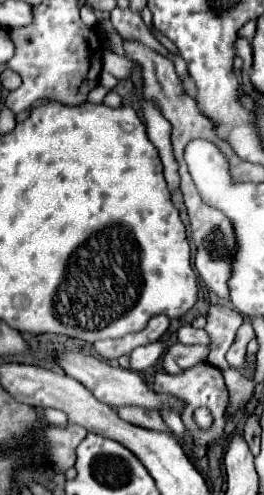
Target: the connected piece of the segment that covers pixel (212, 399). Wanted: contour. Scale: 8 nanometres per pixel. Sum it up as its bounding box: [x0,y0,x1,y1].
[153,365,227,445]

